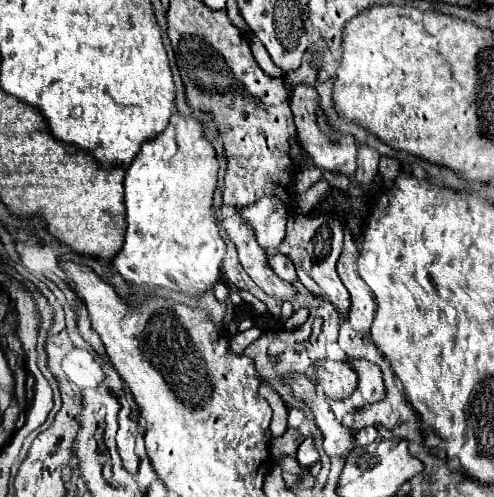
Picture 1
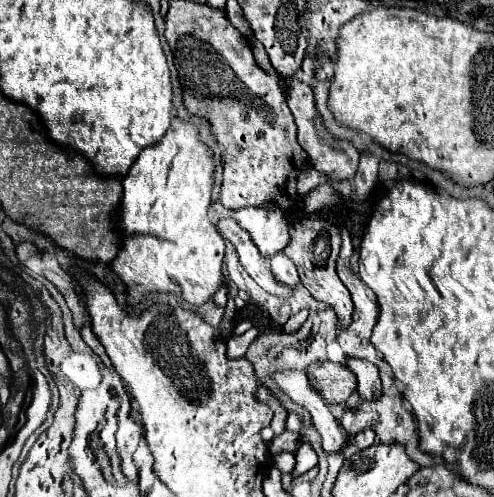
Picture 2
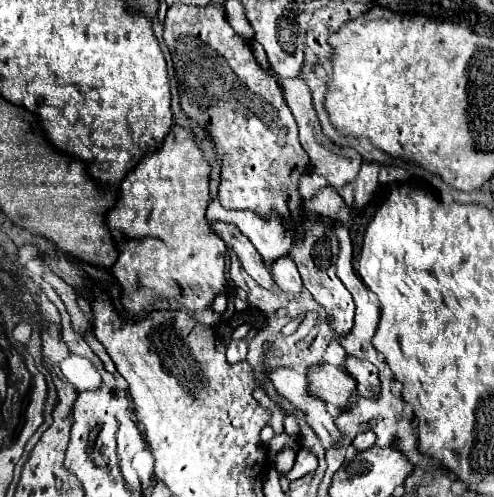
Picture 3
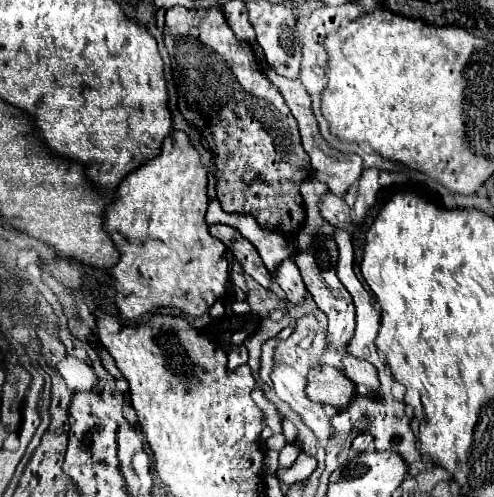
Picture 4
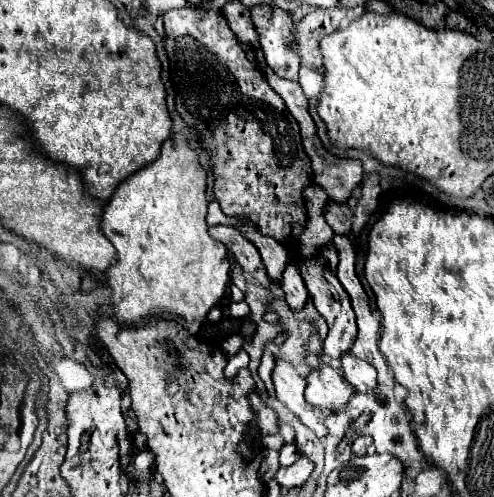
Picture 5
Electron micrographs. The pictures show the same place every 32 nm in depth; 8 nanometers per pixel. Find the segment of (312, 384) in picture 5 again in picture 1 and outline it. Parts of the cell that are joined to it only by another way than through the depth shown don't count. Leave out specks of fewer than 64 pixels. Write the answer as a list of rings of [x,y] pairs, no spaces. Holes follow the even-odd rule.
[[[322,360],[314,366],[316,370],[316,380],[324,386],[326,396],[344,400],[352,396],[352,392],[358,386],[358,376],[356,370],[350,366],[350,362],[332,362],[332,360]]]

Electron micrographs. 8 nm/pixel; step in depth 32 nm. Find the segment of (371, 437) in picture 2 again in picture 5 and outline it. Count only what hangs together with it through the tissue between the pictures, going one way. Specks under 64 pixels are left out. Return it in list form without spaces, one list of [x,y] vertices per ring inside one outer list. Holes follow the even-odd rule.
[[[358,436],[354,442],[352,442],[352,452],[356,456],[364,456],[368,452],[368,446],[372,446],[372,438],[370,436]]]

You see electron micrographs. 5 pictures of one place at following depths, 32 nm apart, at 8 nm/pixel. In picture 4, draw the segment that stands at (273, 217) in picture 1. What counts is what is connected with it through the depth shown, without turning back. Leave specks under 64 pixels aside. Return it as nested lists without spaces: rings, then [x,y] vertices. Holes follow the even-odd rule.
[[[212,200],[206,212],[206,222],[208,224],[232,224],[246,236],[262,256],[266,268],[270,272],[276,270],[276,266],[284,260],[290,258],[292,254],[292,238],[284,236],[280,228],[264,228],[258,220],[254,220],[252,214],[228,214],[222,210],[218,200]]]

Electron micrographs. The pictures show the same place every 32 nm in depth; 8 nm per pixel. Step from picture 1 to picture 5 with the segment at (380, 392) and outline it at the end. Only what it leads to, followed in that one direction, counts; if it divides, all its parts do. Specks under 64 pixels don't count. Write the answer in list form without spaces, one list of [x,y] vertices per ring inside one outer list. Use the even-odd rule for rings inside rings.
[[[348,352],[342,356],[342,374],[354,386],[356,392],[370,394],[378,386],[376,368],[372,368],[372,364],[368,364],[366,360],[360,360]]]

